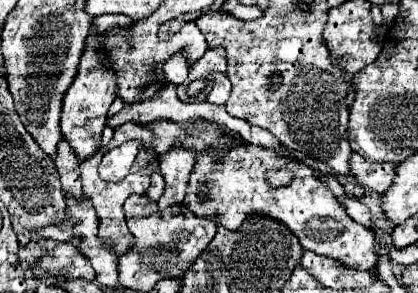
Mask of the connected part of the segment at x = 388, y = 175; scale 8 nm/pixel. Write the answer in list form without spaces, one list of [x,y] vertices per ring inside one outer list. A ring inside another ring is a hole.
[[[354,152],[350,158],[350,166],[352,166],[352,174],[356,176],[356,180],[376,194],[386,194],[388,186],[392,186],[394,182],[396,164],[368,162],[360,154]]]

